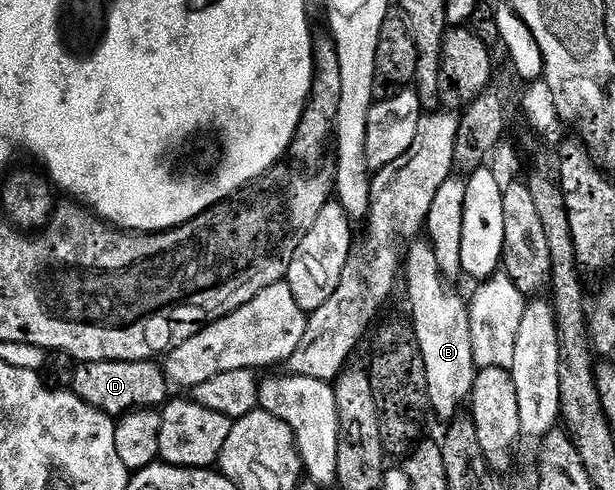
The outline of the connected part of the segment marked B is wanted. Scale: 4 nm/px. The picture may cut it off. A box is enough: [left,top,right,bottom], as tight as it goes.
[403,241,479,421]

